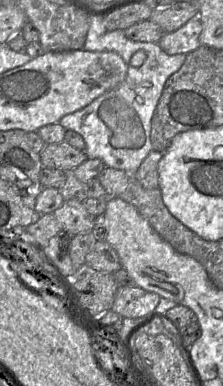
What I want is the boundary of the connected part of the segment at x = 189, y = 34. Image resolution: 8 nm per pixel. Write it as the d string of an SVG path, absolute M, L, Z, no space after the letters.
M193 17L179 29L164 33L158 45L169 55L187 54L200 46L201 31L199 17Z

